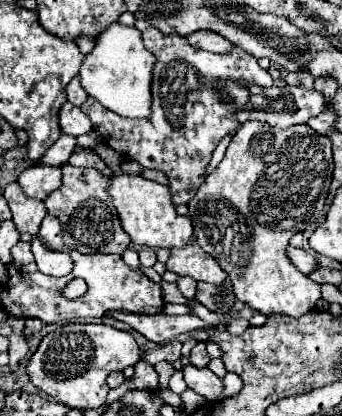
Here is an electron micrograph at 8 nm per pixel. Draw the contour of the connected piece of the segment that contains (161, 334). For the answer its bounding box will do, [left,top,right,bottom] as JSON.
[111,311,211,343]

